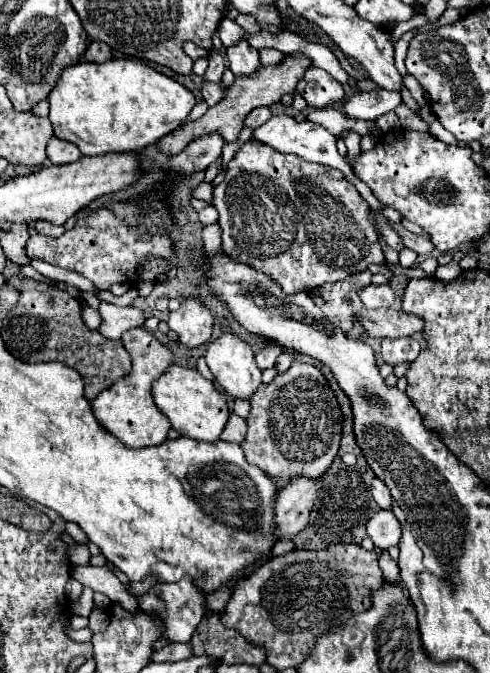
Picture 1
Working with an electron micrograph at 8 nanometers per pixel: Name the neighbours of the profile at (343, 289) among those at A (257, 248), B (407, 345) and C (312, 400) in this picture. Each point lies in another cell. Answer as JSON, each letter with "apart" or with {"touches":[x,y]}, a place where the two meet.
{"A":{"touches":[337,280]},"B":"apart","C":"apart"}

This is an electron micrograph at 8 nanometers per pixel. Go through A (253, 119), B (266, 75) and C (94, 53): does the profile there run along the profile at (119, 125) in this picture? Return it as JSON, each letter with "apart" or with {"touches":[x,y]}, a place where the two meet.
{"A":"apart","B":{"touches":[173,131]},"C":{"touches":[96,62]}}

